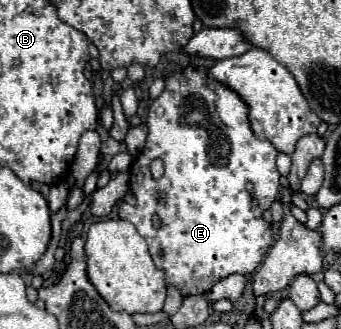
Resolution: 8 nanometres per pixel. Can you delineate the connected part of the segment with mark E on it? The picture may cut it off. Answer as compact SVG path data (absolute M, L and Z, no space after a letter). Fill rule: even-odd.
M193 66L169 76L163 94L153 100L149 108L149 134L145 148L129 170L131 192L143 218L131 222L147 240L155 266L165 272L165 286L177 288L183 298L205 294L213 284L235 272L245 276L253 274L273 244L273 226L263 218L263 210L267 210L279 194L279 172L275 168L277 148L273 148L269 140L259 140L251 132L247 104L235 92L229 96L229 106L217 104L217 96L219 94L213 90L209 76ZM153 158L161 158L165 164L165 174L159 180L153 180L149 172L149 162ZM247 186L253 186L253 196L259 206L251 202ZM155 216L159 218L159 226L153 224Z

